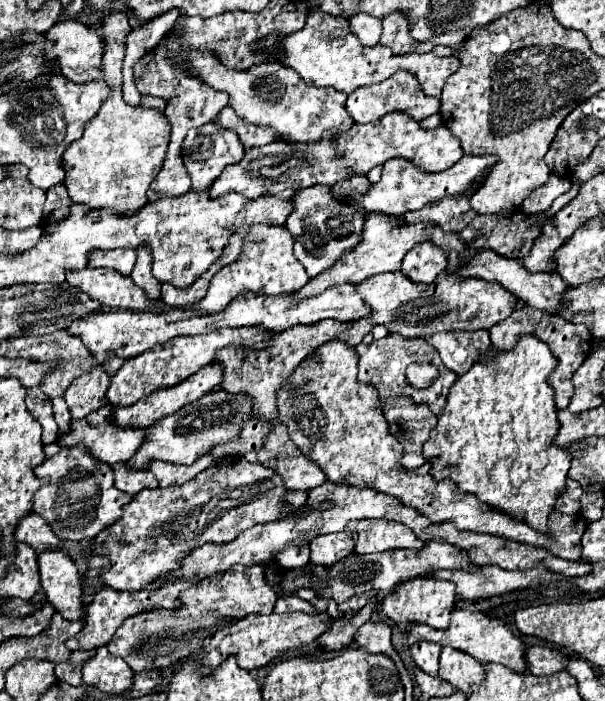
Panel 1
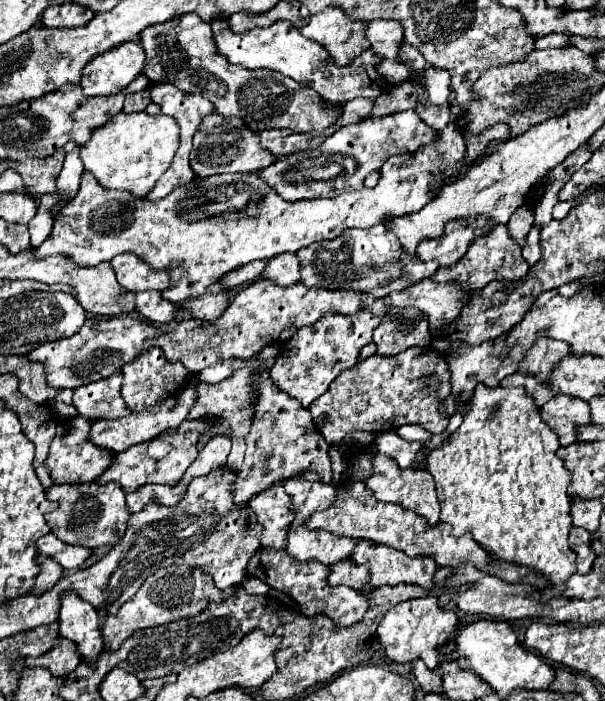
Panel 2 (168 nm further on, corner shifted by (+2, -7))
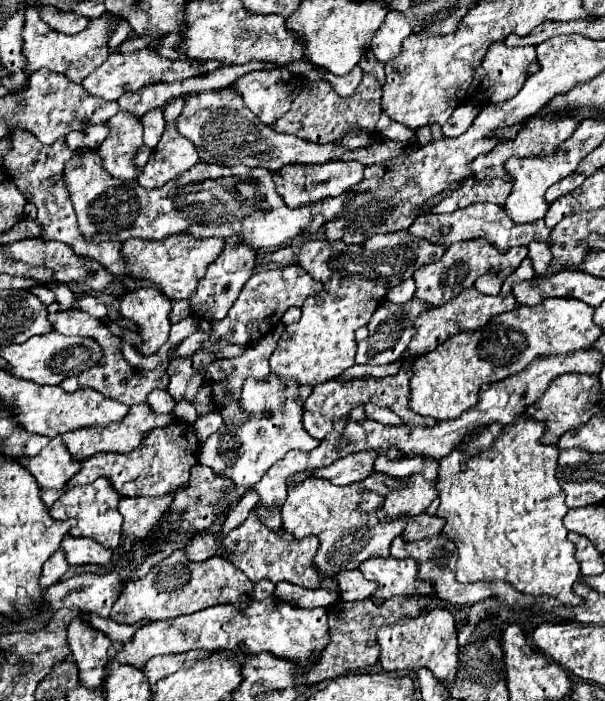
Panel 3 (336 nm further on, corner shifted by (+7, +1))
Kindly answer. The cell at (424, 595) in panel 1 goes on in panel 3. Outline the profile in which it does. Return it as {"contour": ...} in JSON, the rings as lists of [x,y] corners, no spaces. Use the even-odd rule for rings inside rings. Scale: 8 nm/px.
{"contour":[[[427,609],[419,617],[401,617],[393,625],[383,625],[377,631],[377,643],[381,647],[381,665],[385,671],[419,669],[427,667],[437,679],[451,683],[457,671],[457,631],[455,617],[449,609]]]}

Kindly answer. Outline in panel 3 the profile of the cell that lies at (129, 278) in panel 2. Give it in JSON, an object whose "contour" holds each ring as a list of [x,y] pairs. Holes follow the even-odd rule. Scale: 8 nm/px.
{"contour":[[[171,235],[163,241],[143,241],[143,239],[129,239],[121,247],[121,259],[125,261],[125,269],[129,277],[151,281],[155,283],[163,295],[173,301],[187,299],[197,287],[197,279],[205,273],[205,267],[213,263],[213,259],[223,251],[223,241],[217,237],[211,239],[193,239],[189,235]]]}

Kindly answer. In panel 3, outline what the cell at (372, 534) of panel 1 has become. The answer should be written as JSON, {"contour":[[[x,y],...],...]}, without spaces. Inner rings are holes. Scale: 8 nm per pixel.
{"contour":[[[381,557],[381,559],[367,559],[359,565],[359,571],[365,579],[377,583],[377,591],[373,597],[377,601],[389,599],[393,595],[429,595],[433,593],[433,585],[417,579],[419,563],[415,559],[395,559],[395,557]]]}

